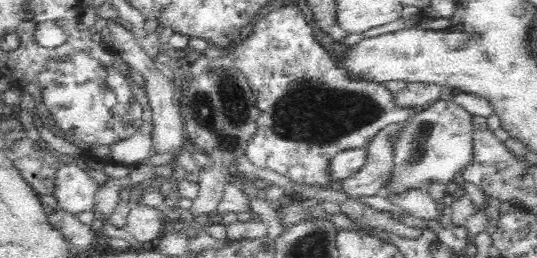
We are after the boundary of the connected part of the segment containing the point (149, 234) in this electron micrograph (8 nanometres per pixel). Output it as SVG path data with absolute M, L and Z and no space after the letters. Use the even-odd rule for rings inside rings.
M137 205L130 207L124 230L132 234L137 242L150 242L161 235L164 215L154 207Z

